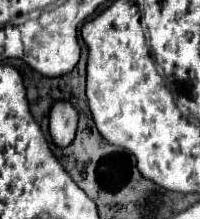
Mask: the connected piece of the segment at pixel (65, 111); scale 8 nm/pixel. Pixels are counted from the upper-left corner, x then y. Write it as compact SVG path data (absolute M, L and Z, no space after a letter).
M58 100L50 108L50 136L58 146L68 146L74 140L78 110L68 100Z

